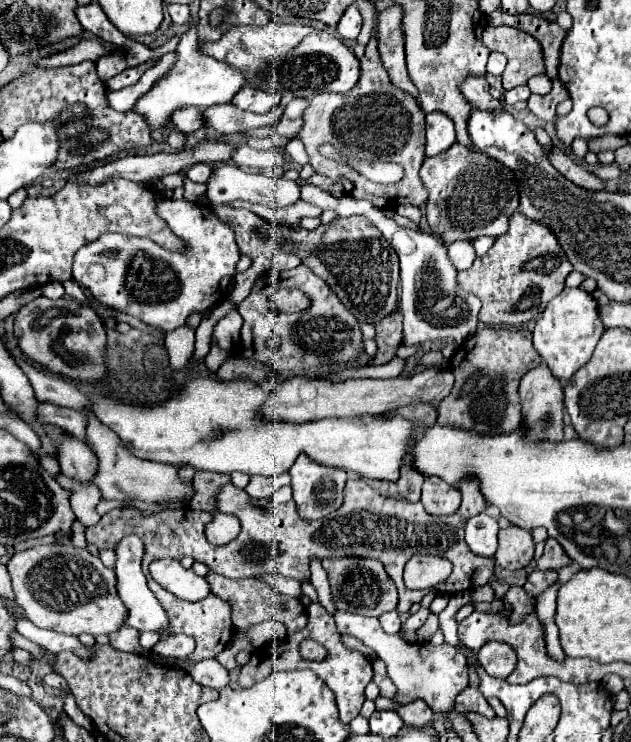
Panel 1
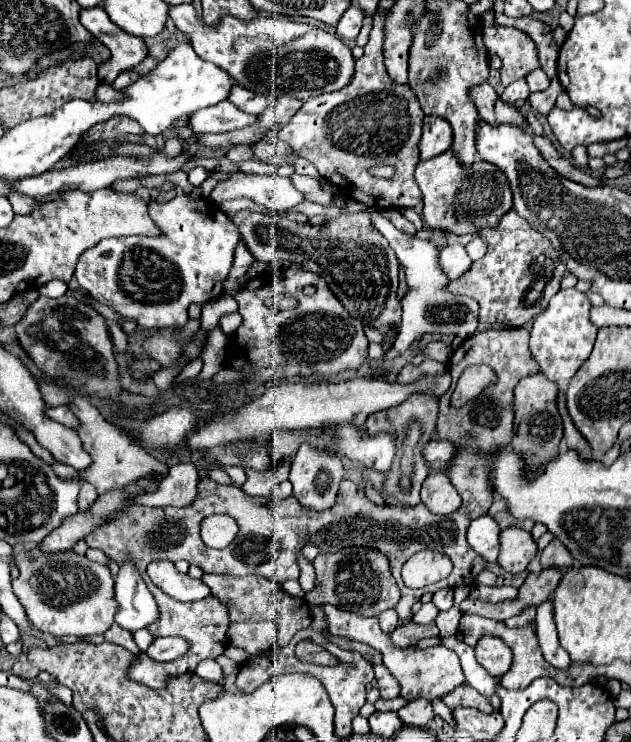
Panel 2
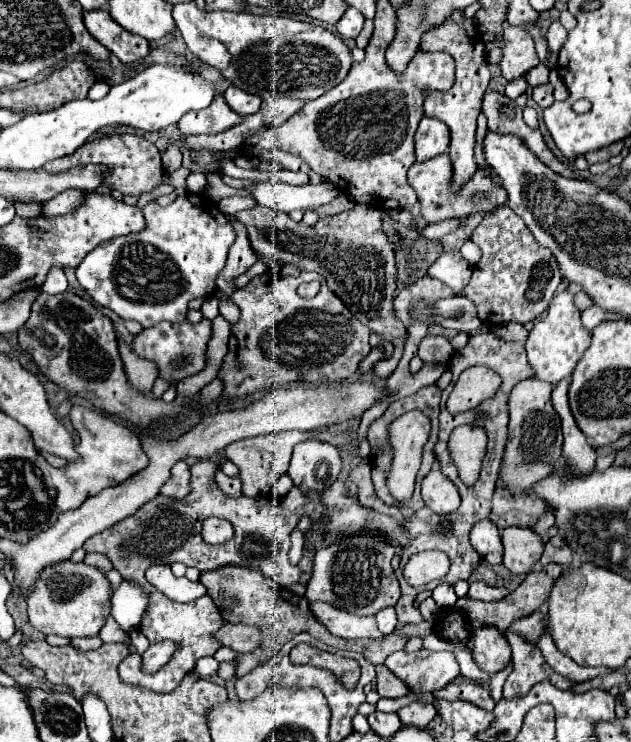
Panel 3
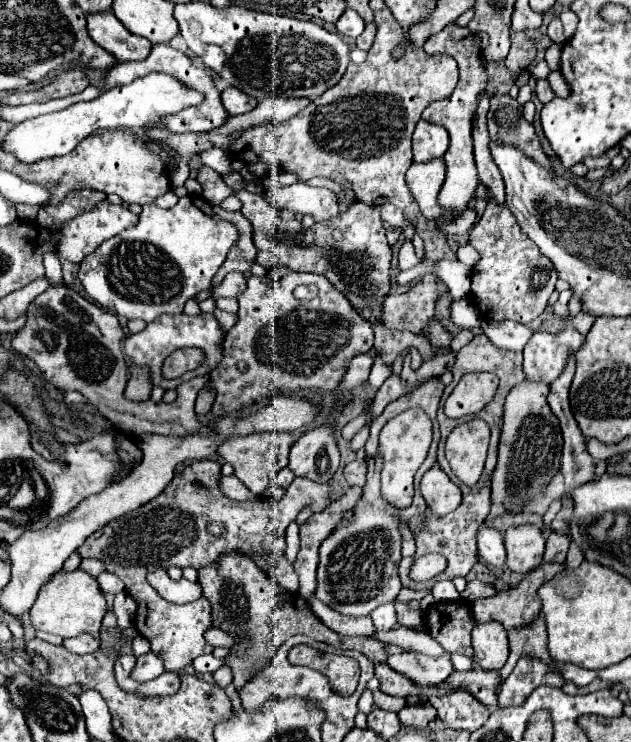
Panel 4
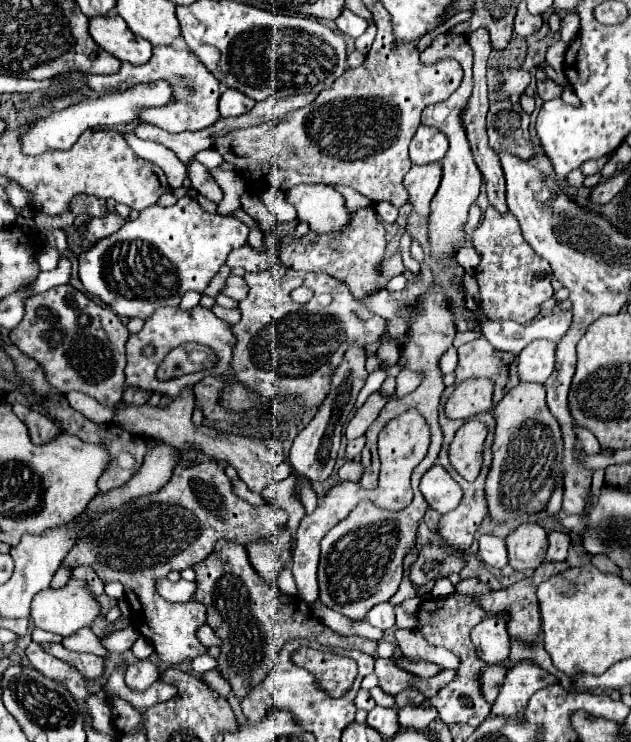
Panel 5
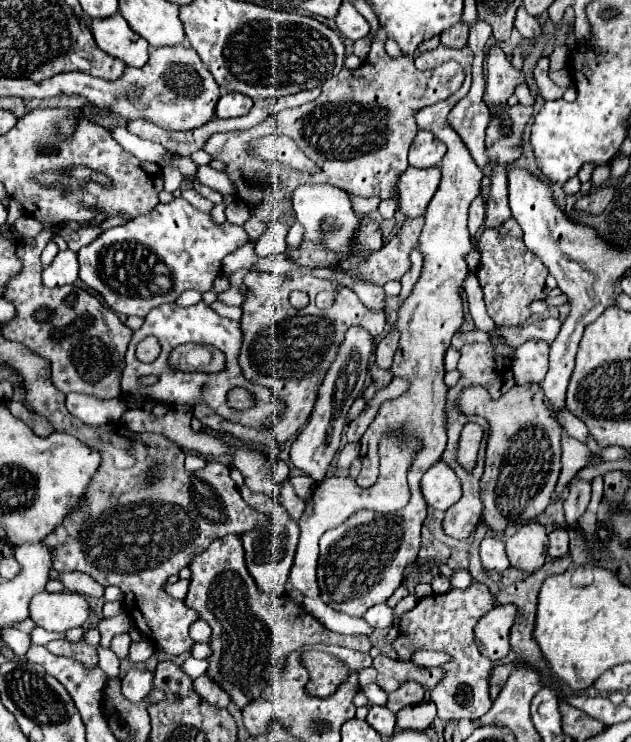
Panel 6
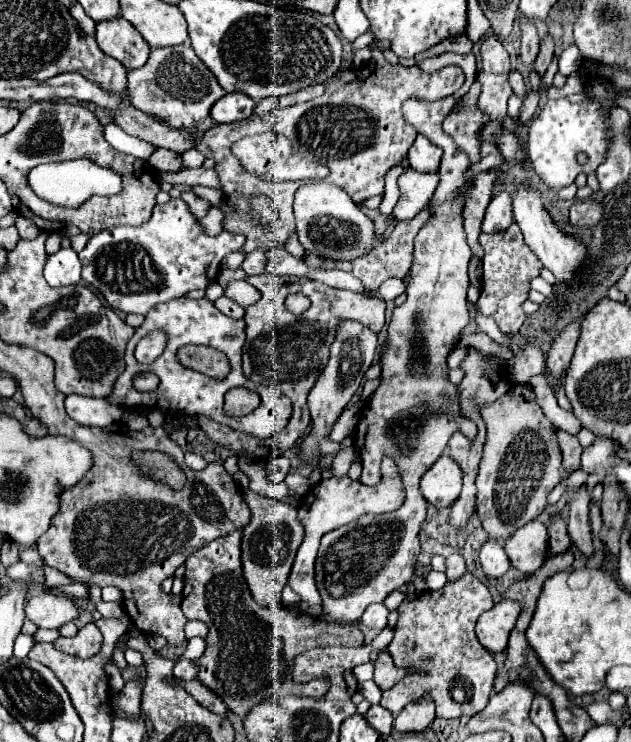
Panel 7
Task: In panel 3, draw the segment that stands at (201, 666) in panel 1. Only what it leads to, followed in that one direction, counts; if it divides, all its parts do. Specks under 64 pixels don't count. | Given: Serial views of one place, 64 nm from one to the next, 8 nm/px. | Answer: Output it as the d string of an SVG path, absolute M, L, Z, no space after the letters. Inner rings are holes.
M200 658L194 668L200 676L212 676L218 672L218 662L214 658Z

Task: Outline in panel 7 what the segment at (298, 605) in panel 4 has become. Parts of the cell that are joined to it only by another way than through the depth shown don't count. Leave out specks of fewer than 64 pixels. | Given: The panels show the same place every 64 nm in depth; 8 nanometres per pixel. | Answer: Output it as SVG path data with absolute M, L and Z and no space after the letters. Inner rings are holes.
M230 532L224 538L216 538L214 542L206 544L204 548L192 552L186 560L186 572L184 572L184 592L180 608L186 618L190 620L202 620L208 626L206 636L206 650L196 660L198 674L196 680L202 682L206 688L210 688L214 694L218 694L230 712L236 716L246 716L256 704L262 704L264 700L272 696L304 696L304 684L296 684L292 680L292 664L294 658L300 652L312 650L312 648L328 648L328 646L362 646L364 636L360 628L356 626L338 626L338 624L326 624L318 618L312 618L302 612L302 616L294 610L288 610L286 606L276 608L262 608L258 606L244 582L242 576L242 564L240 564L240 538L242 532Z

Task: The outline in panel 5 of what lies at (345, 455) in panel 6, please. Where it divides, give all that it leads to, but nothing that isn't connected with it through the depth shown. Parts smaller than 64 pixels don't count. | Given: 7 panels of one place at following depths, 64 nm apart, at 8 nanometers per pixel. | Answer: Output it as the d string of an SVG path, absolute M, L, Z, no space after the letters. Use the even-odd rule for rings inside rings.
M361 436L354 440L348 441L346 446L346 457L348 461L353 460L357 455L359 455L365 446L366 437Z

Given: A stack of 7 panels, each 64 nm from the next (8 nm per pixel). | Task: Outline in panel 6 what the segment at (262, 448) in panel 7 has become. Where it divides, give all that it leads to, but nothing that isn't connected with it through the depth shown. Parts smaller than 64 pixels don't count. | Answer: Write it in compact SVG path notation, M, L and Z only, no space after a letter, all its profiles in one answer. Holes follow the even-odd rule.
M248 272L244 276L244 282L252 290L252 294L242 304L244 314L240 324L244 332L244 344L238 362L246 380L272 388L274 394L288 404L288 418L284 426L286 430L282 432L282 428L278 426L270 432L248 430L240 424L220 418L206 406L194 408L194 416L200 420L202 428L208 428L216 434L230 434L244 446L278 448L280 444L294 440L308 422L312 404L316 400L316 390L322 384L322 378L330 368L332 360L336 358L336 350L344 340L346 328L364 326L372 336L378 336L384 330L386 316L382 310L374 312L366 308L360 298L346 286L330 280L318 280L304 272L294 272L290 276ZM292 290L306 290L306 294L310 294L310 304L304 310L294 310L290 306L288 296Z

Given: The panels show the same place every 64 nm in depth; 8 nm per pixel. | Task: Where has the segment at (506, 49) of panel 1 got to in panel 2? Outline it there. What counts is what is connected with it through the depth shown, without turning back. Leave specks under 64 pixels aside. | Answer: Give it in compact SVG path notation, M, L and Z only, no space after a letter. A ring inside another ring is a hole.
M506 26L486 28L484 44L488 52L494 52L502 58L500 76L504 86L508 86L514 80L526 78L526 74L530 74L540 66L532 38L520 32L518 28L506 28Z

